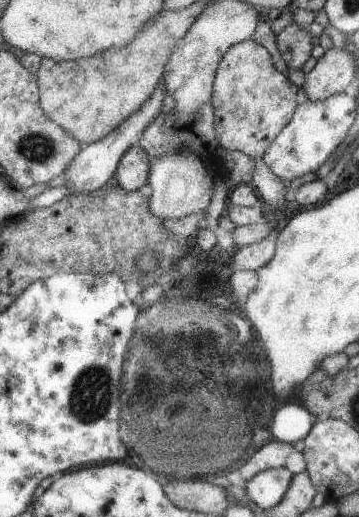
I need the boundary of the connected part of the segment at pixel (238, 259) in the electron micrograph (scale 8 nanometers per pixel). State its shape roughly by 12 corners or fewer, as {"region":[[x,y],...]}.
{"region":[[273,236],[237,248],[234,270],[265,265],[275,249]]}

